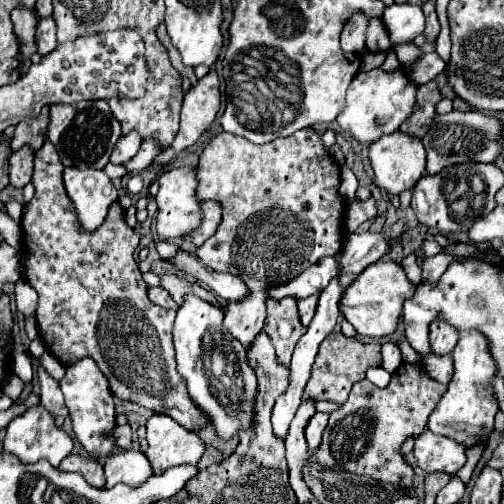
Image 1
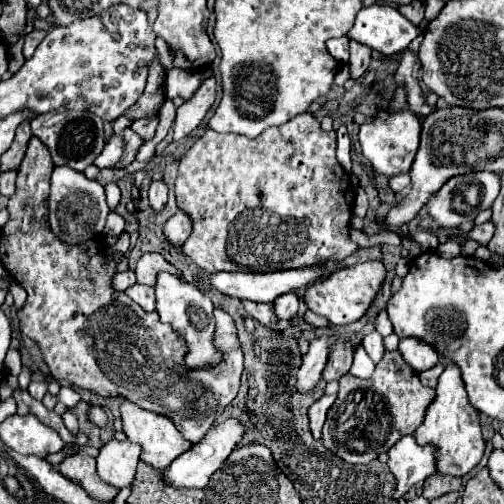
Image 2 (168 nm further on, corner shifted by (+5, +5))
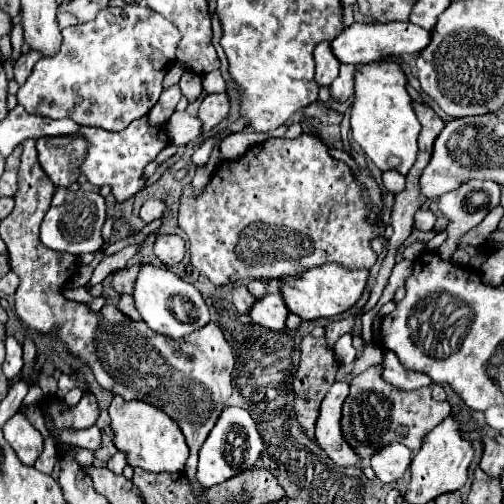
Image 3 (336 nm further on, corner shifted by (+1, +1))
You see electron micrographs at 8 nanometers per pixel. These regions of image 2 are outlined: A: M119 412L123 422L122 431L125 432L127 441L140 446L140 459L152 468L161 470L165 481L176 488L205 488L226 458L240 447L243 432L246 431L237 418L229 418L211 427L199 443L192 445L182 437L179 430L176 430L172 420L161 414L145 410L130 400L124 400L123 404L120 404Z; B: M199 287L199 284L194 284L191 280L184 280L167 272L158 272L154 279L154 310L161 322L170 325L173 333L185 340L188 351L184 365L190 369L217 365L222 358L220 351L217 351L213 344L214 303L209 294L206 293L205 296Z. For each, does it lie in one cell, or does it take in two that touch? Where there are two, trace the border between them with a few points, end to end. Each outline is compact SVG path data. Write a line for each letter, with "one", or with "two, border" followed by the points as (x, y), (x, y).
A: two, border (192, 447), (182, 452), (162, 471)
B: one

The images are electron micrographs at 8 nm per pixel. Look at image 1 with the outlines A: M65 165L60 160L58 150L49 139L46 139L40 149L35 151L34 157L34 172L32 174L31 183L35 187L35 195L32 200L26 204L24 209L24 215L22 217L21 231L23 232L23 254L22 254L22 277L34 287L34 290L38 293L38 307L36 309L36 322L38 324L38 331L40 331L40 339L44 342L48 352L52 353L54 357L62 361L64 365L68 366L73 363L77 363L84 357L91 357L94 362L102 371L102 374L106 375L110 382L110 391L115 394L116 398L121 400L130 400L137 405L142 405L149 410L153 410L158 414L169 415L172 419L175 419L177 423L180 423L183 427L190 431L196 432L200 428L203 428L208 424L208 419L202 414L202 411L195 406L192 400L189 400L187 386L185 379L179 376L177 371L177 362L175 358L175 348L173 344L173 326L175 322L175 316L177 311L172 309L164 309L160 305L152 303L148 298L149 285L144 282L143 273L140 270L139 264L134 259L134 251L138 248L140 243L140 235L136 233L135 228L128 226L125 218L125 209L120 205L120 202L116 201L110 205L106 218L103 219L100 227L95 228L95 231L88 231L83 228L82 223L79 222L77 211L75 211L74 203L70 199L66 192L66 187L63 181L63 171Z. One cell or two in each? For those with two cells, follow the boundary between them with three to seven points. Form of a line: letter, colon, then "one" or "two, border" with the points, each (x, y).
A: one

